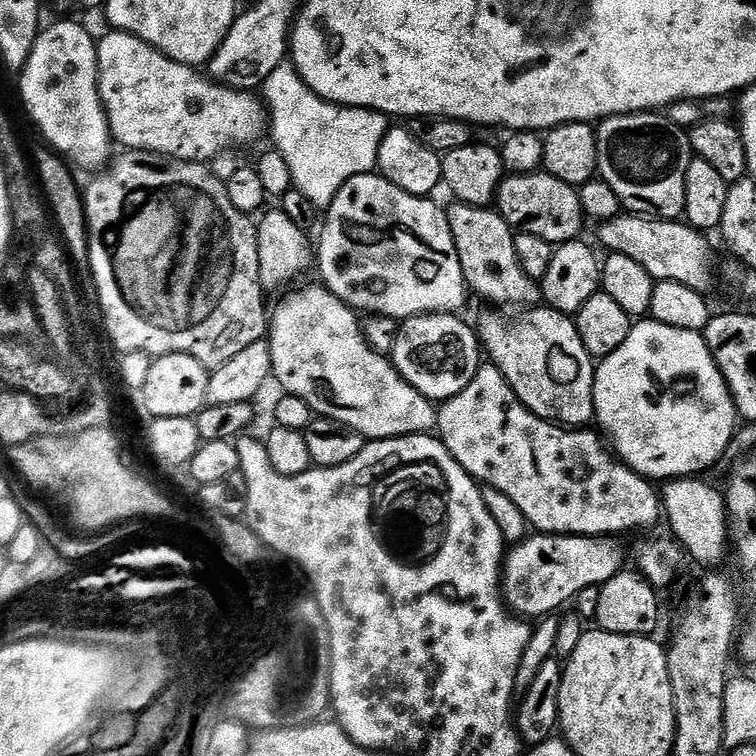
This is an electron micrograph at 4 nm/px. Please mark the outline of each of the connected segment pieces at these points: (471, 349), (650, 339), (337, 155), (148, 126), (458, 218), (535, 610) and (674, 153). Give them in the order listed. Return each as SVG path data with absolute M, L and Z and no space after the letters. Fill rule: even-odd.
M456 314L409 316L400 324L390 359L406 382L428 400L443 402L462 394L482 367L482 345L477 333Z
M651 318L637 319L626 342L596 364L594 402L595 419L598 424L600 420L601 426L612 435L619 459L652 482L704 474L707 468L714 467L723 458L727 448L733 447L738 431L738 413L732 389L716 365L703 335L666 326Z
M321 99L308 100L308 108L304 108L304 104L296 104L292 112L280 112L280 120L270 120L275 151L286 158L294 188L304 194L318 210L327 209L338 190L342 190L350 178L367 176L377 171L378 150L389 127L389 117L382 112L372 112L368 108L346 108L342 104L329 104L327 100Z
M108 30L104 37L99 37L96 53L100 71L100 101L108 114L110 135L117 145L124 144L120 146L125 149L156 152L174 160L211 162L232 150L235 144L250 143L259 134L260 127L263 124L265 127L265 105L251 91L226 88L203 75L200 77L193 65L174 62L128 32Z
M460 210L464 212L448 212L448 221L454 234L454 242L458 246L458 258L462 262L464 280L469 289L476 292L484 300L492 304L524 304L520 306L536 306L542 300L542 288L537 281L531 280L516 253L516 236L496 210Z
M529 535L527 539L517 543L507 553L502 565L502 596L507 607L520 618L529 618L528 616L545 618L559 613L559 608L563 604L570 603L571 605L580 592L588 587L600 587L622 571L625 567L624 552L615 544L616 542L612 538L597 538L594 536Z
M653 111L610 116L596 128L596 149L599 179L609 184L629 213L657 220L679 221L683 217L686 170L694 158L692 137L685 129Z

